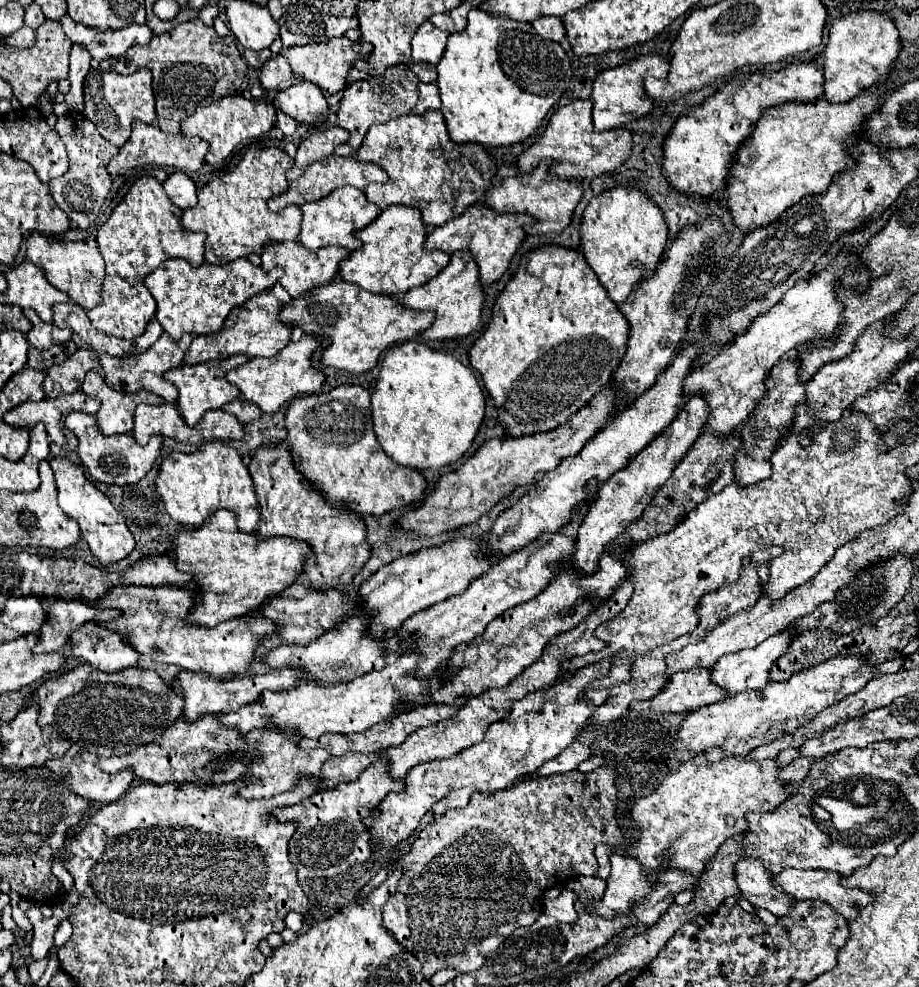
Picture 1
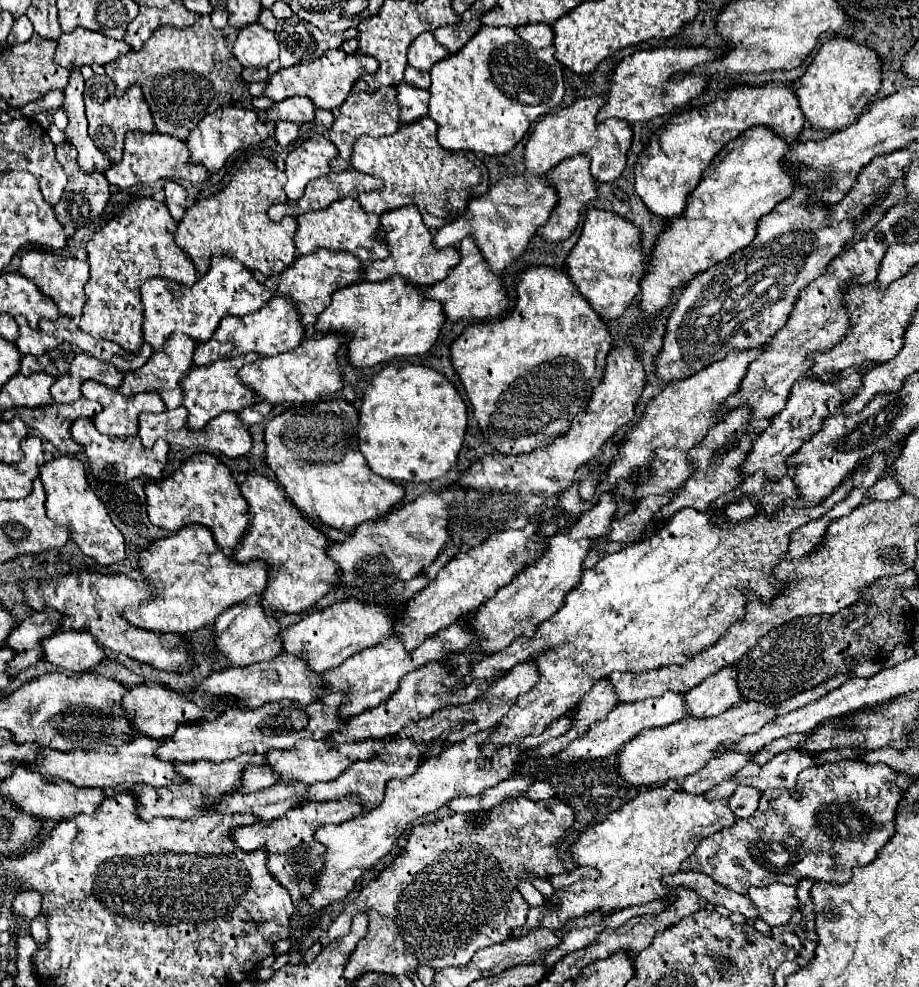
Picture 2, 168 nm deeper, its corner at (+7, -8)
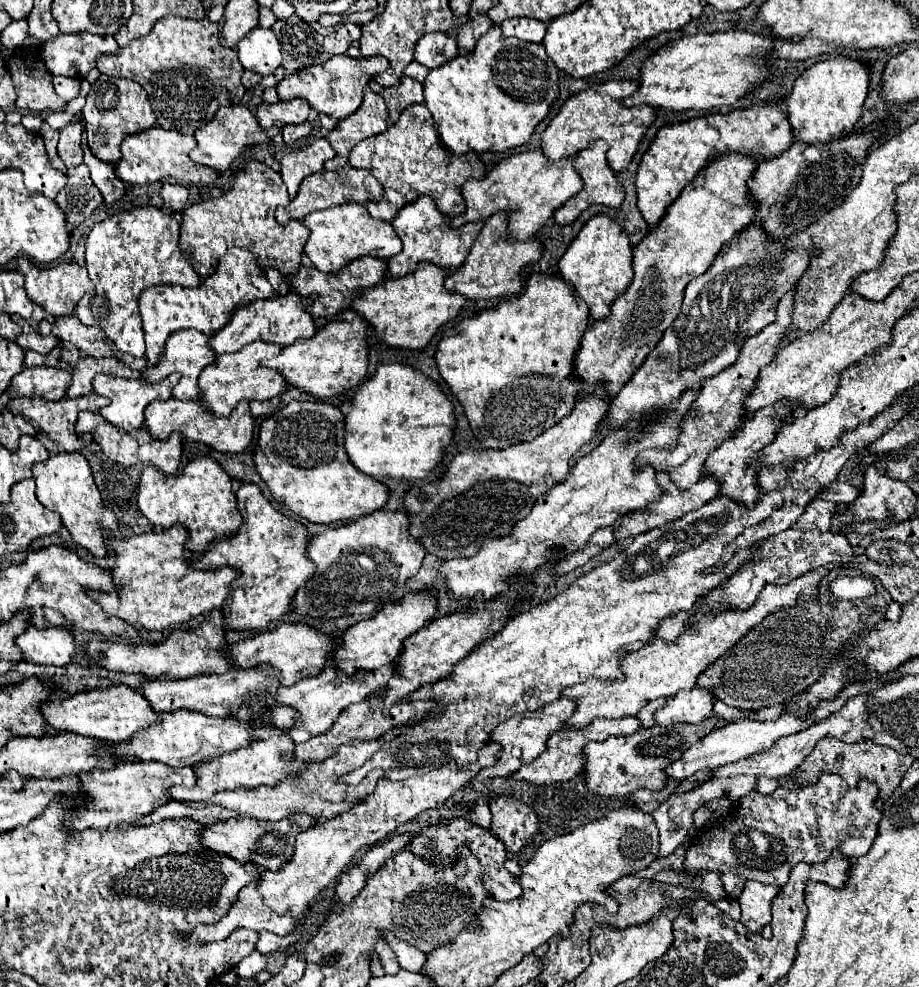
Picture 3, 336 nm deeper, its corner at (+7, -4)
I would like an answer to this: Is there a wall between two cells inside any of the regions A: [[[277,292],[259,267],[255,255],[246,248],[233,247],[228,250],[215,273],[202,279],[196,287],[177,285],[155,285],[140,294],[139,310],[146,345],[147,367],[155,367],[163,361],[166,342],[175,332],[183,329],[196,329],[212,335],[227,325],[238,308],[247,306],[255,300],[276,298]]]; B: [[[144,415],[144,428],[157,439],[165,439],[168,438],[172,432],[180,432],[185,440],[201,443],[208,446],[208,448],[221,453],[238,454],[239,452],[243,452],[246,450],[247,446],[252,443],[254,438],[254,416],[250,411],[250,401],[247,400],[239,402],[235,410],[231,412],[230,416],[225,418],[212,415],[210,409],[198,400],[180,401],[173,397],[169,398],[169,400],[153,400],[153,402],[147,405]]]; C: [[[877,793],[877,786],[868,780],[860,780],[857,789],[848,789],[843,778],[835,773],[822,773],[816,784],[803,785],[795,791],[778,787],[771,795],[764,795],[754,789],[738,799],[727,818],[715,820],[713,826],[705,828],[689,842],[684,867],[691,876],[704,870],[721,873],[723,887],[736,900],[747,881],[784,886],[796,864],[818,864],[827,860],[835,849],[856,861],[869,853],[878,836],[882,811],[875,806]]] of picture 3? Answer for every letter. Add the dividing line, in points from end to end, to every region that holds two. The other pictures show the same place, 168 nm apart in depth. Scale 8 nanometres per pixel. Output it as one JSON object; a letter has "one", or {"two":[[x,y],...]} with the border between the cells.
{"A":"one","B":"one","C":"one"}

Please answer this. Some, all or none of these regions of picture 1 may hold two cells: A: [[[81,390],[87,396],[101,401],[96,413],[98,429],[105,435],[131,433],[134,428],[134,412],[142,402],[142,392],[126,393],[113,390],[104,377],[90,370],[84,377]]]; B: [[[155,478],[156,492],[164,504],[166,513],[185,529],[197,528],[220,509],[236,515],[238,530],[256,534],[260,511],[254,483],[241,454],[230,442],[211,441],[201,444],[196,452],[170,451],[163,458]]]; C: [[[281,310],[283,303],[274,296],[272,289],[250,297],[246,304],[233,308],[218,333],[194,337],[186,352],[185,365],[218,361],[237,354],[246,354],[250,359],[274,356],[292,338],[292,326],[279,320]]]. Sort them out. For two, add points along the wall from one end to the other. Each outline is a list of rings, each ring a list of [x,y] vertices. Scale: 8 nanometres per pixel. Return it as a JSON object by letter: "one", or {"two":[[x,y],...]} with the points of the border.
{"A":"one","B":"one","C":"one"}

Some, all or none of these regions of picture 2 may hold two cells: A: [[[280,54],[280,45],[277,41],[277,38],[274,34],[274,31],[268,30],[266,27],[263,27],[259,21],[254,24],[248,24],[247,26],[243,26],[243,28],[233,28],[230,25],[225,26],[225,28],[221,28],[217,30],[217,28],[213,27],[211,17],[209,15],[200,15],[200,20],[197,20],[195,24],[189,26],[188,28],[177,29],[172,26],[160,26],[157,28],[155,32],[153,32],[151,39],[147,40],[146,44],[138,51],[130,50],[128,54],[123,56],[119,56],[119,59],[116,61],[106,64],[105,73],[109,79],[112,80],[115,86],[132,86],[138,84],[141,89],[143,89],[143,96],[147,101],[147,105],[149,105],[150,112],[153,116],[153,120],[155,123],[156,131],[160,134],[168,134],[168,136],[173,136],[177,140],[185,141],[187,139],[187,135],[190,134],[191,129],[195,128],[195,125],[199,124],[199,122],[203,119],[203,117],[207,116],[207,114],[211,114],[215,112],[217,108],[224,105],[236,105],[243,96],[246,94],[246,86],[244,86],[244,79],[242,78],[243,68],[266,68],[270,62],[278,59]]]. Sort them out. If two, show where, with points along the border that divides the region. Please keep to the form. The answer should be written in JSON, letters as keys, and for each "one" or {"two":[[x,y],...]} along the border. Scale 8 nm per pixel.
{"A":{"two":[[238,29],[231,51],[243,67]]}}

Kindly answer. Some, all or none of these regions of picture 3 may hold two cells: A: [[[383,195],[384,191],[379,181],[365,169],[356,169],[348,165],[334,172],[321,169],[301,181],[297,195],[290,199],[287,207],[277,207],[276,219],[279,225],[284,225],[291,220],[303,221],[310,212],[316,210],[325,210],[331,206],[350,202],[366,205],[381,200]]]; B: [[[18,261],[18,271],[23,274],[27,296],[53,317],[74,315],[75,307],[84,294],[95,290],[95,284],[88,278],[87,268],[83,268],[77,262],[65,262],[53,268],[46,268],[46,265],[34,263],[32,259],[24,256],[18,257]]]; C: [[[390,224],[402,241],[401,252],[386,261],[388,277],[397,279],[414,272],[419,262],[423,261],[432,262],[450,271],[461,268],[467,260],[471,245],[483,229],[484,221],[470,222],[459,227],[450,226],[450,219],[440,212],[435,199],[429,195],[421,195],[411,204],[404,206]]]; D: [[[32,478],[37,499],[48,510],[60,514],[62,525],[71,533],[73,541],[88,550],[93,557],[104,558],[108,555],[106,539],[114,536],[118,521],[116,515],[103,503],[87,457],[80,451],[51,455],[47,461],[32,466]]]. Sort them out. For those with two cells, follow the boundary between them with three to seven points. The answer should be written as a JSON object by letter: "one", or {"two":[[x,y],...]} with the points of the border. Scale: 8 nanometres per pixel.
{"A":"one","B":"one","C":"one","D":"one"}

